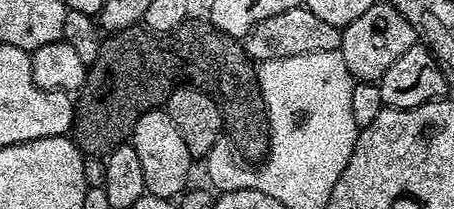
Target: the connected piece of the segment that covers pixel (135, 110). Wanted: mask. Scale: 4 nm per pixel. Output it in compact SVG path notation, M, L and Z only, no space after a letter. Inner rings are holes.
M187 21L172 32L150 31L144 25L128 27L105 38L100 45L98 57L87 68L83 85L74 99L71 138L81 152L88 157L107 157L132 137L134 125L142 113L163 108L175 87L191 85L213 96L224 115L224 130L227 138L248 139L252 135L252 151L263 156L270 147L268 113L260 98L260 77L257 64L244 51L241 40L222 33L211 21L193 23Z

